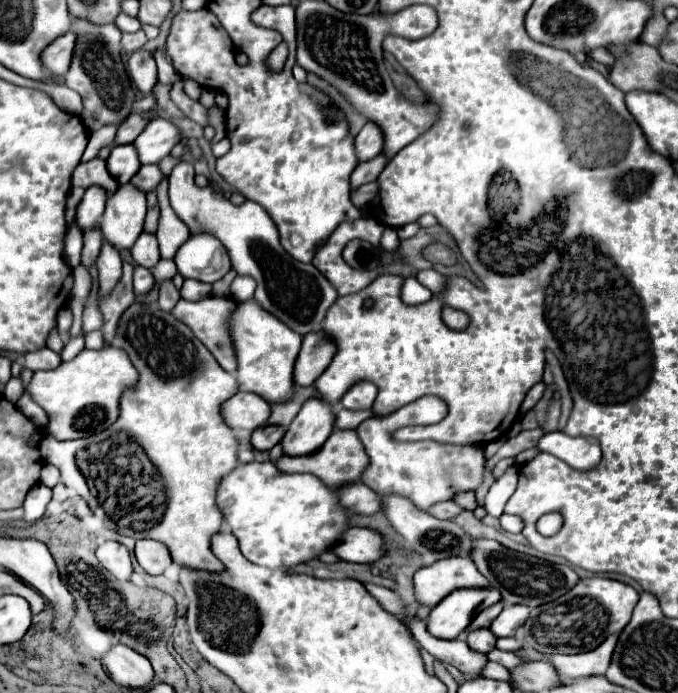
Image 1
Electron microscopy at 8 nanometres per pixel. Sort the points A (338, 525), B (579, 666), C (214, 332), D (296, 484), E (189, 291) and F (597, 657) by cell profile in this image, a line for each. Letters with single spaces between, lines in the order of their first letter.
A D
B F
C
E

